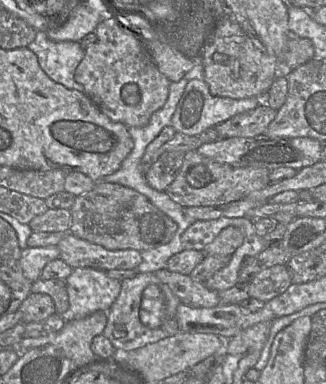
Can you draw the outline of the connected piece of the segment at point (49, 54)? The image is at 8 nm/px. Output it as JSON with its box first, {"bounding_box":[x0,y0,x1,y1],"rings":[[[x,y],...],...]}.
{"bounding_box":[28,31,85,92],"rings":[[[38,31],[28,48],[36,54],[40,67],[49,78],[68,89],[84,92],[84,87],[74,79],[76,68],[85,55],[79,42],[55,42],[47,37],[45,31]]]}

